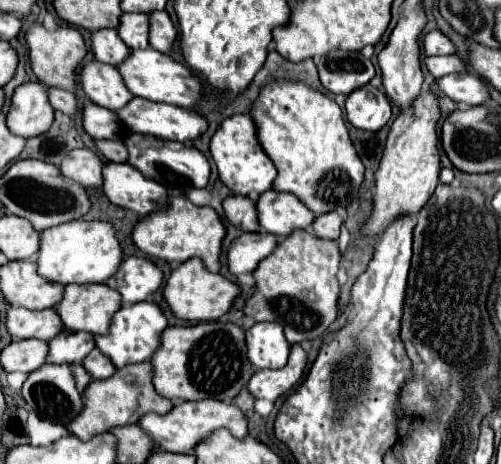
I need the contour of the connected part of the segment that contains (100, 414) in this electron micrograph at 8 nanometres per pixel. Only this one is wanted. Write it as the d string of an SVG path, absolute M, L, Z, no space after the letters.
M145 361L145 363L137 363L137 365L125 365L123 369L117 369L115 375L111 375L105 381L91 381L83 393L81 415L77 415L71 423L65 425L67 431L71 435L75 435L77 439L85 441L85 439L91 439L93 435L109 431L111 427L135 423L145 413L157 413L157 415L169 413L173 403L169 399L157 395L157 391L153 389L151 377L153 377L151 363Z

